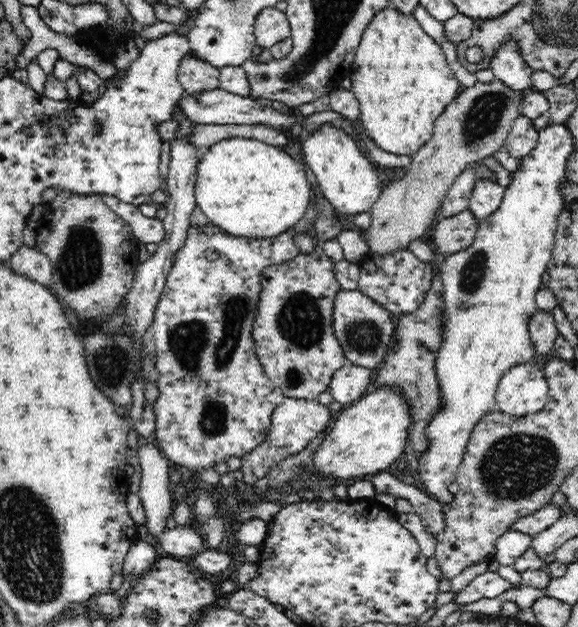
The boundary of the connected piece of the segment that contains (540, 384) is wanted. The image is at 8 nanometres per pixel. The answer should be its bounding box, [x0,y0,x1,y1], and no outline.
[495,363,549,416]

